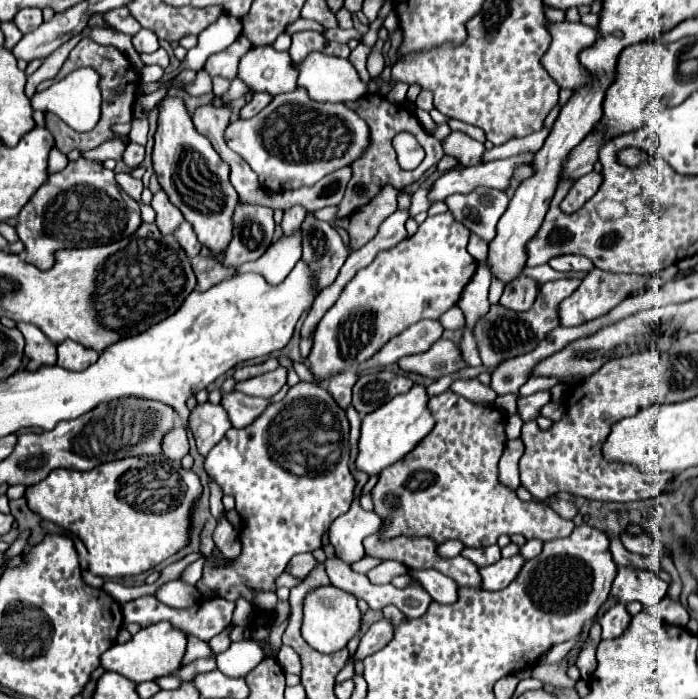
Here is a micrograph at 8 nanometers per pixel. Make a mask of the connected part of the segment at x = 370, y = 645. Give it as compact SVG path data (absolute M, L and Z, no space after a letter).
M387 618L375 622L375 624L365 632L365 636L361 638L361 644L359 644L359 650L357 650L357 654L355 654L355 660L363 660L365 656L375 654L377 650L385 648L387 642L391 642L393 632L395 632L395 626L393 626Z

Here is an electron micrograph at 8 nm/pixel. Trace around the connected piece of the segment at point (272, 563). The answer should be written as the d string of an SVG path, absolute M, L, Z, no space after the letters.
M299 382L289 388L281 402L271 404L249 428L231 428L205 458L205 470L223 488L223 494L233 496L237 502L235 510L243 520L243 548L235 560L225 560L225 564L219 564L215 558L207 558L203 578L195 588L201 594L211 592L231 602L245 598L257 614L265 612L253 604L253 592L275 592L275 580L283 574L289 560L295 554L321 548L323 532L337 516L345 514L353 502L357 480L349 470L349 420L345 410L323 386Z

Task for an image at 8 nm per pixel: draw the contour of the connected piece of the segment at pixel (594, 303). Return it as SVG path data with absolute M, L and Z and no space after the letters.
M593 268L581 282L581 286L559 304L559 326L579 326L589 320L595 320L599 316L605 316L609 310L613 310L621 300L629 296L639 296L647 292L653 286L653 282L647 276L637 274L613 274L613 272L601 272Z

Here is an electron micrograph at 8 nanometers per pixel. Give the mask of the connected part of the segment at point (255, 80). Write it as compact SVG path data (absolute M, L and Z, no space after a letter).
M273 46L265 48L251 48L239 62L237 78L251 90L251 92L269 92L271 96L281 92L293 92L293 68L289 68L291 58L287 52L277 52Z

